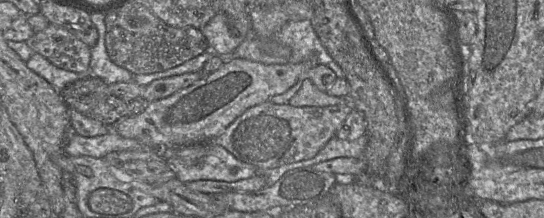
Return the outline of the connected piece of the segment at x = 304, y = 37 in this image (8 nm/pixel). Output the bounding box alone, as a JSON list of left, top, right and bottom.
[220,19,332,65]

